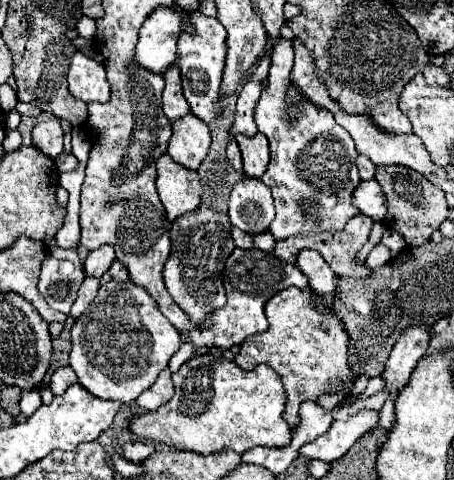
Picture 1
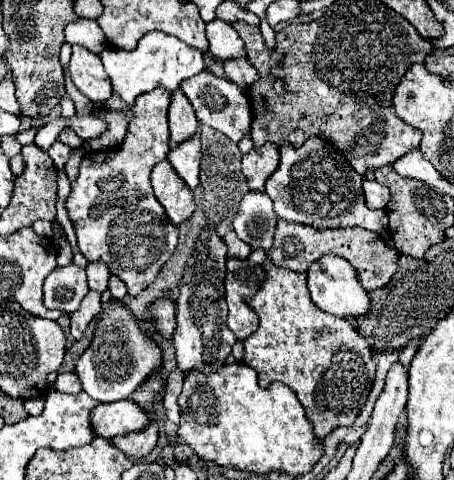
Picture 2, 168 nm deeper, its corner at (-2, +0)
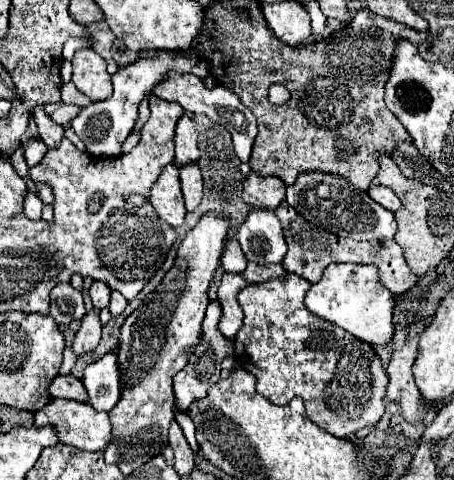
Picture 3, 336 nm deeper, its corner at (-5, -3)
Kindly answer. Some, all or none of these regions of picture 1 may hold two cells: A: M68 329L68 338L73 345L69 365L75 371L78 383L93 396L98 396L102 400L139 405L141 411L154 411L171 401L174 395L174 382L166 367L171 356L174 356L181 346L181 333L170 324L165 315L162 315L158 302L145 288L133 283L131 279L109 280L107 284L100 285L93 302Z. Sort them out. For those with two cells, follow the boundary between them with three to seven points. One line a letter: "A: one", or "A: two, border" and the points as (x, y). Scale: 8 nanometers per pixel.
A: two, border (165, 369), (158, 374), (154, 382), (134, 401), (135, 403)

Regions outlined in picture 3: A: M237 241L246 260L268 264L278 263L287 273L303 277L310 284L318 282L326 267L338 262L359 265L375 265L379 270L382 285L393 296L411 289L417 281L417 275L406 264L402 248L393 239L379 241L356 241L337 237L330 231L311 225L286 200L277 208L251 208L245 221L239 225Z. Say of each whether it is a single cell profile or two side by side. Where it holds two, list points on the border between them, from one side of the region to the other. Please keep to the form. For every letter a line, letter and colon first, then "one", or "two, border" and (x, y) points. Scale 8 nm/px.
A: two, border (275, 208), (274, 214), (282, 227), (286, 245), (286, 251), (281, 258), (281, 263)

